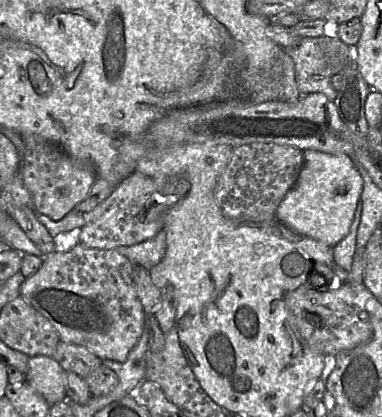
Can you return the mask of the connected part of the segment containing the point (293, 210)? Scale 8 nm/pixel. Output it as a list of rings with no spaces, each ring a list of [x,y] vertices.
[[[302,151],[302,169],[295,185],[280,203],[277,219],[293,231],[334,248],[350,232],[363,191],[363,178],[346,154]]]

